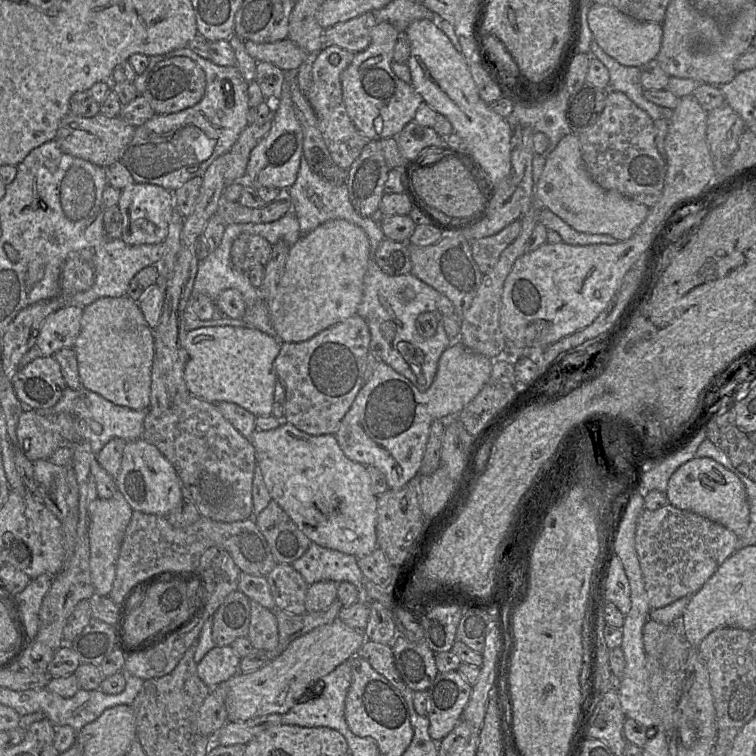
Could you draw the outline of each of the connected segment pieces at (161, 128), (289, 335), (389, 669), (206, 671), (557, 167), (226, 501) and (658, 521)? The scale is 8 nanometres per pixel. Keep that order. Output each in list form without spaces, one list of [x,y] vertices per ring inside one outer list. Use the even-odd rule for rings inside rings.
[[[187,47],[149,57],[148,69],[152,71],[157,63],[178,56],[190,58],[203,69],[206,77],[204,96],[192,107],[176,113],[155,114],[144,124],[135,127],[134,136],[121,158],[121,161],[127,167],[136,183],[155,184],[172,192],[196,176],[203,177],[208,167],[216,158],[229,152],[241,132],[249,125],[248,113],[250,110],[248,104],[248,83],[236,66],[216,65]],[[218,110],[223,110],[224,117],[218,117]]]
[[[336,219],[327,221],[317,228],[315,228],[310,233],[303,235],[300,239],[290,248],[290,252],[286,261],[284,273],[275,289],[275,294],[272,298],[267,300],[267,308],[270,316],[271,324],[276,332],[276,337],[281,343],[291,343],[291,342],[303,342],[306,341],[319,332],[335,325],[346,318],[349,318],[357,313],[359,304],[362,301],[363,289],[364,289],[364,276],[367,271],[368,261],[370,255],[370,243],[365,231],[343,219]]]
[[[366,639],[357,655],[366,659],[375,671],[383,675],[400,692],[408,687],[396,668],[391,645]]]
[[[216,646],[197,663],[198,676],[214,688],[239,673],[240,660],[231,646]]]
[[[579,135],[564,136],[546,163],[535,185],[535,201],[579,232],[606,234],[618,241],[629,239],[646,219],[649,208],[616,190],[600,187],[589,175],[581,155]]]
[[[190,396],[180,404],[171,404],[170,407],[162,411],[149,411],[144,419],[143,432],[141,438],[148,443],[154,445],[158,450],[166,457],[166,459],[173,465],[181,481],[181,484],[185,486],[191,493],[191,497],[199,511],[201,517],[208,518],[217,522],[236,522],[243,521],[249,518],[253,518],[253,502],[252,502],[252,482],[254,476],[254,470],[256,467],[256,454],[255,449],[250,442],[250,439],[241,435],[233,425],[221,414],[215,404],[202,400],[200,398]]]
[[[671,504],[655,511],[645,509],[638,519],[635,547],[651,609],[662,608],[680,598],[696,593],[722,563],[737,550],[738,538],[727,527],[693,512],[678,509]]]

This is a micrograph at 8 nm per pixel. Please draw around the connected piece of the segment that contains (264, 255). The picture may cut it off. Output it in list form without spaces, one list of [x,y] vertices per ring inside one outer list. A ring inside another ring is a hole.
[[[242,233],[231,247],[231,262],[241,271],[249,272],[257,265],[265,266],[272,254],[273,245],[260,235]]]

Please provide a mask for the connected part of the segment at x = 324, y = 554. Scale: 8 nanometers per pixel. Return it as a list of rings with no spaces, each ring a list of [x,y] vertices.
[[[311,542],[307,551],[291,565],[308,585],[322,580],[332,580],[336,583],[348,581],[355,585],[359,592],[358,602],[371,601],[364,593],[363,574],[357,558],[353,555]]]

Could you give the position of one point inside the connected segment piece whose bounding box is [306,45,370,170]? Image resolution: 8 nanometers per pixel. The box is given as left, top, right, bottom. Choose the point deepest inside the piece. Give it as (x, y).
(344, 142)

